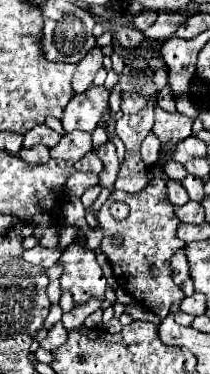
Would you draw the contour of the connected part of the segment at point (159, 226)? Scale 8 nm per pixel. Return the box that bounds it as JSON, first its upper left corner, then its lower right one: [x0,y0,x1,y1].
[97,165,185,319]

